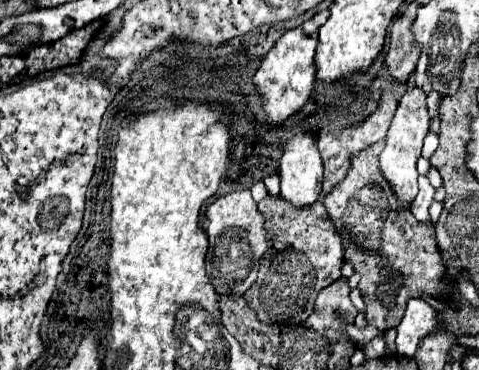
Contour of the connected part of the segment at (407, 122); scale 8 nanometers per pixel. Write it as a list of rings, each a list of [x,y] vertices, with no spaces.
[[[419,86],[407,88],[407,92],[401,96],[397,102],[397,110],[393,114],[391,126],[387,130],[387,144],[385,150],[379,156],[379,170],[391,184],[393,192],[397,194],[399,202],[407,208],[411,204],[411,198],[415,198],[417,192],[417,158],[421,156],[423,148],[423,138],[429,130],[429,116],[427,116],[427,102],[425,102],[425,92]]]

